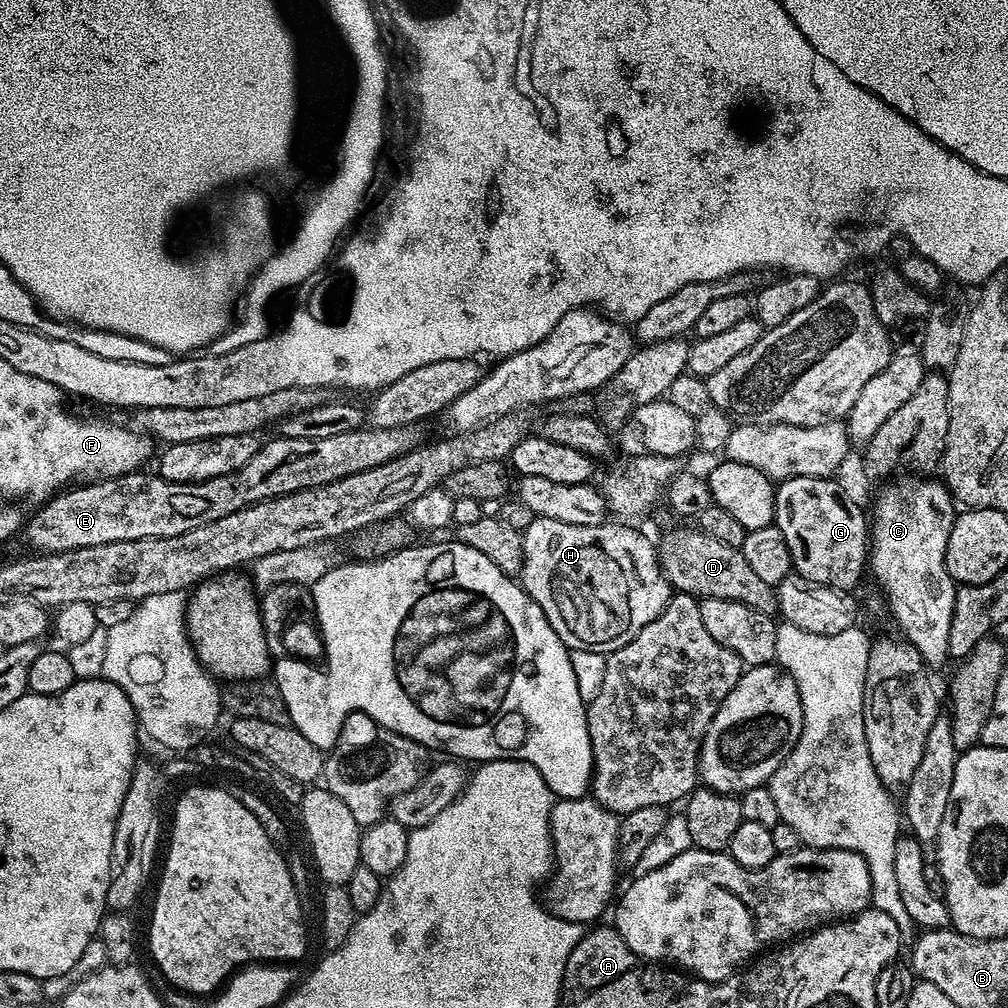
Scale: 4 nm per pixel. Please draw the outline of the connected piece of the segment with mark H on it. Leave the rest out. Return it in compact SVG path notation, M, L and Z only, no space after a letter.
M538 516L532 519L524 534L524 568L519 579L524 588L542 606L542 614L554 626L554 634L570 650L590 650L611 654L626 646L654 618L664 613L674 589L660 569L658 548L640 532L624 522L605 522L578 526Z

